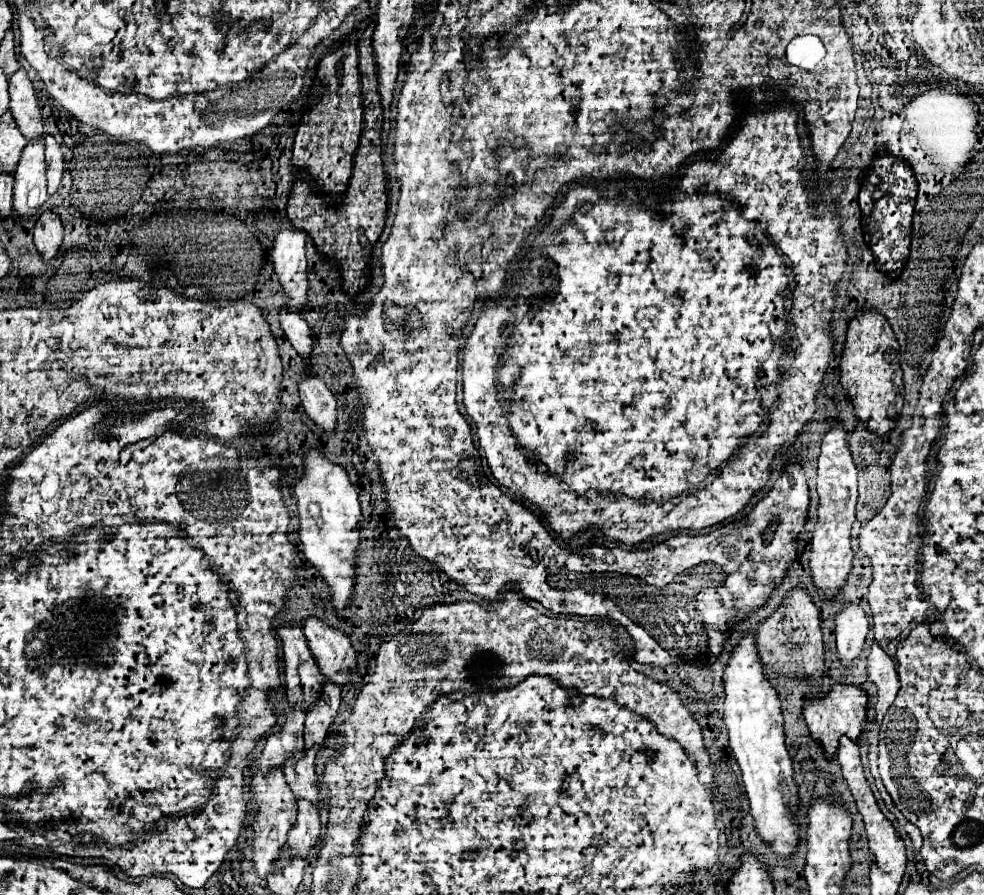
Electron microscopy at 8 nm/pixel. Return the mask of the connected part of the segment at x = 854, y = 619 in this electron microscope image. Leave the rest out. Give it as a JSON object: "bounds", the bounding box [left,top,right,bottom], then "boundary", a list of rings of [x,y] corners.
{"bounds":[836,605,868,669],"boundary":[[[846,605],[836,617],[836,649],[844,669],[852,669],[852,663],[864,649],[868,633],[868,619],[858,605]]]}

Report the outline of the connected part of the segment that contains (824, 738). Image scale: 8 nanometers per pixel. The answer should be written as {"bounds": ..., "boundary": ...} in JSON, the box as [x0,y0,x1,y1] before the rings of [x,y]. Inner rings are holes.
{"bounds":[804,685,866,761],"boundary":[[[836,685],[826,697],[810,699],[804,705],[804,717],[808,723],[808,731],[812,739],[824,749],[826,759],[832,761],[838,753],[838,741],[840,737],[848,737],[854,743],[858,741],[860,733],[866,727],[866,691],[862,691],[856,685]]]}

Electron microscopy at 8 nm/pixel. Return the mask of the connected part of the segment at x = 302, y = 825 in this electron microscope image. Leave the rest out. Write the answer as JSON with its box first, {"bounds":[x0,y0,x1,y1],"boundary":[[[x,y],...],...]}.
{"bounds":[288,799,320,859],"boundary":[[[298,799],[298,821],[288,833],[288,847],[292,847],[292,855],[306,859],[308,851],[316,845],[320,835],[320,817],[312,803]]]}

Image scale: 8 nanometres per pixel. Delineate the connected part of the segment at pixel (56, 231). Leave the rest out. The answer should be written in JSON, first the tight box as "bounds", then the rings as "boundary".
{"bounds":[34,211,64,261],"boundary":[[[44,211],[34,227],[34,243],[44,261],[56,257],[64,241],[64,227],[52,211]]]}

